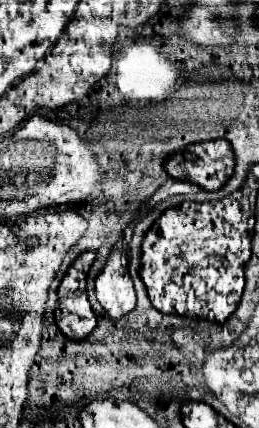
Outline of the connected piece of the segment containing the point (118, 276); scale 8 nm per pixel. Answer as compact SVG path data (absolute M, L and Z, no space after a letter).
M118 244L112 248L102 272L96 276L96 298L102 304L102 308L106 310L106 314L112 318L120 318L122 314L130 312L136 306L136 292L134 292L132 278L128 274L128 262L126 262L124 250Z

